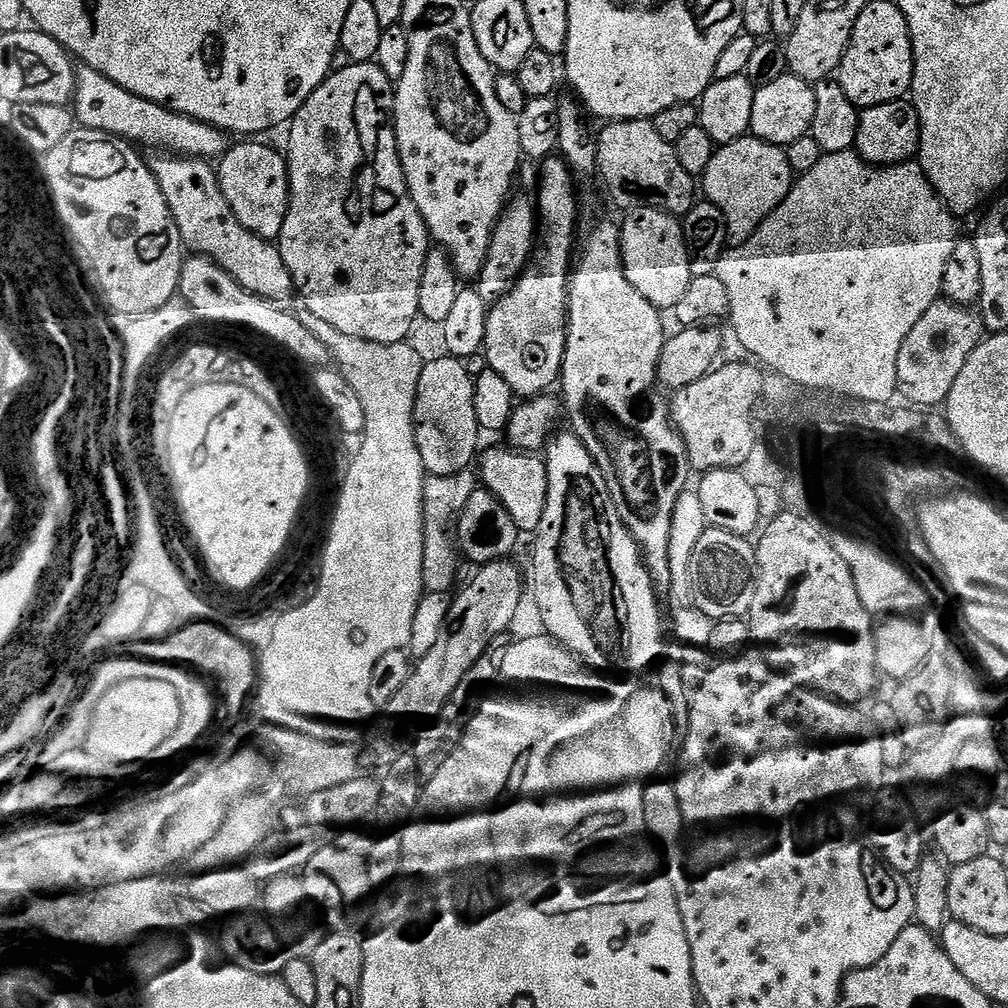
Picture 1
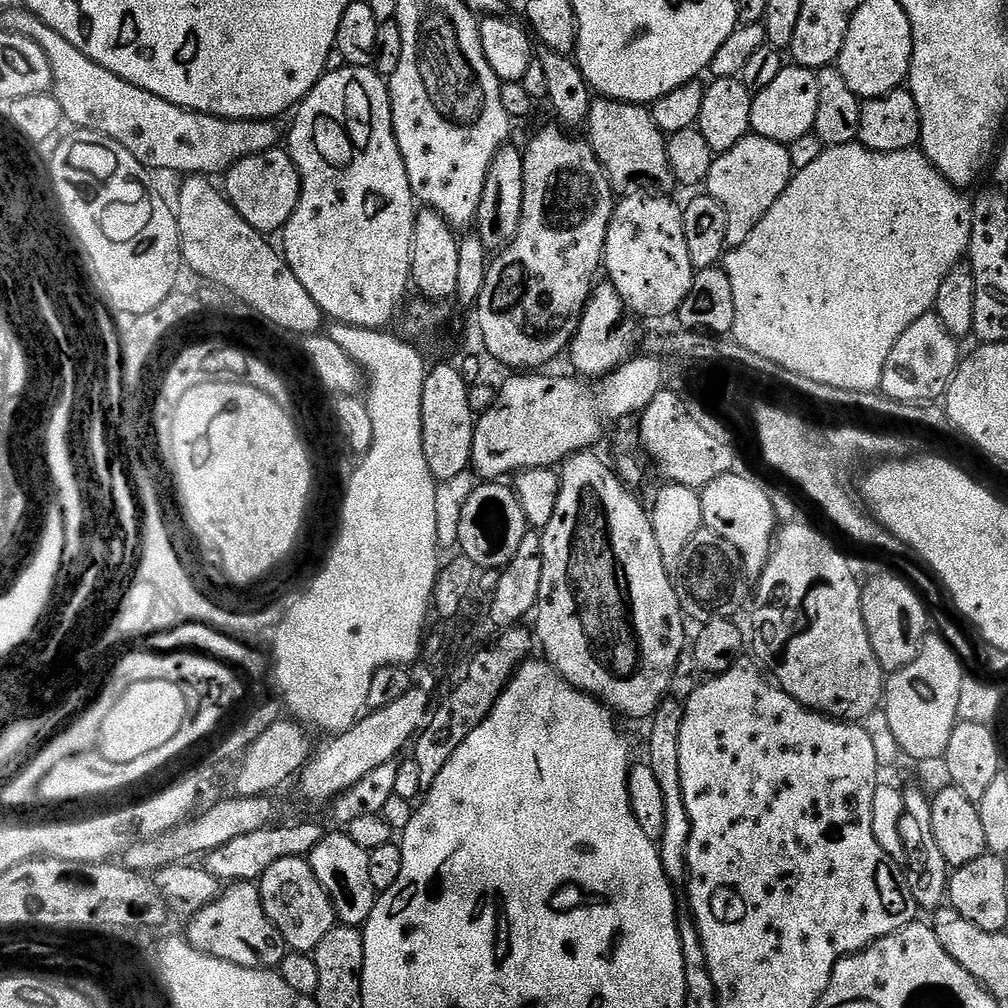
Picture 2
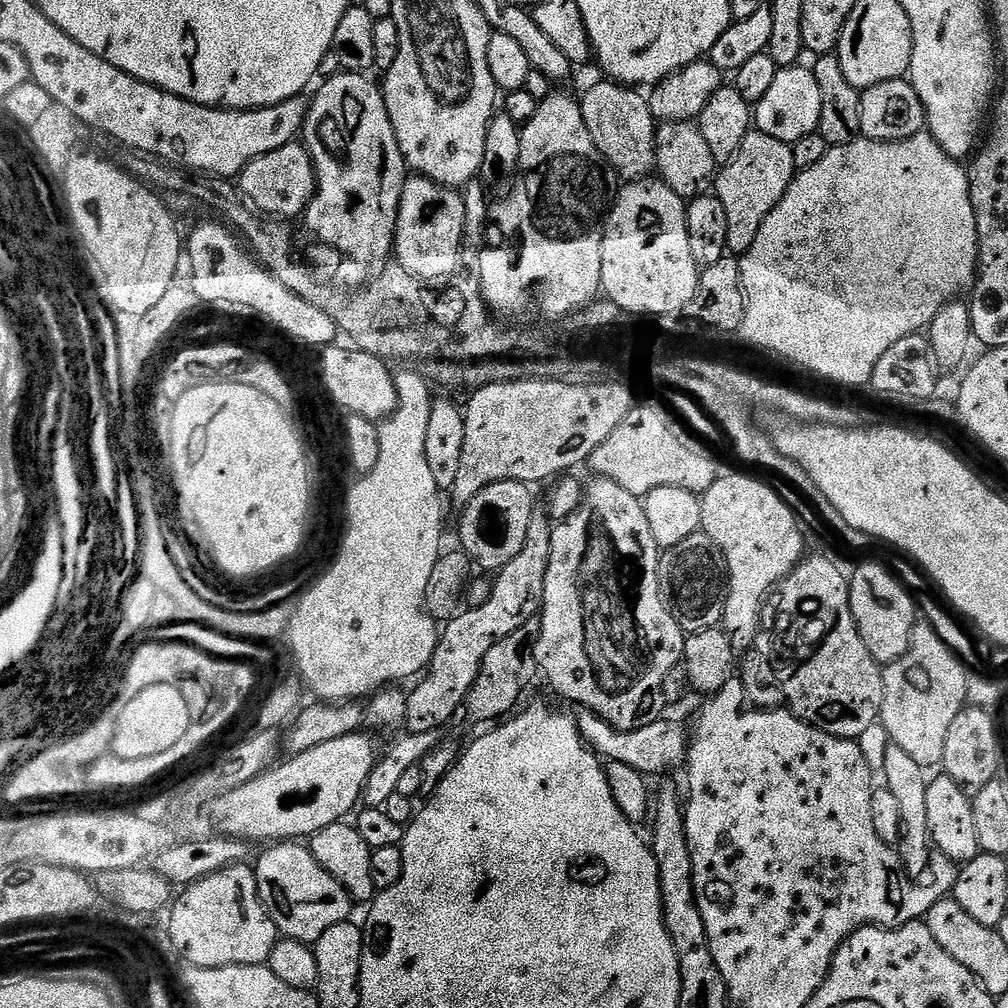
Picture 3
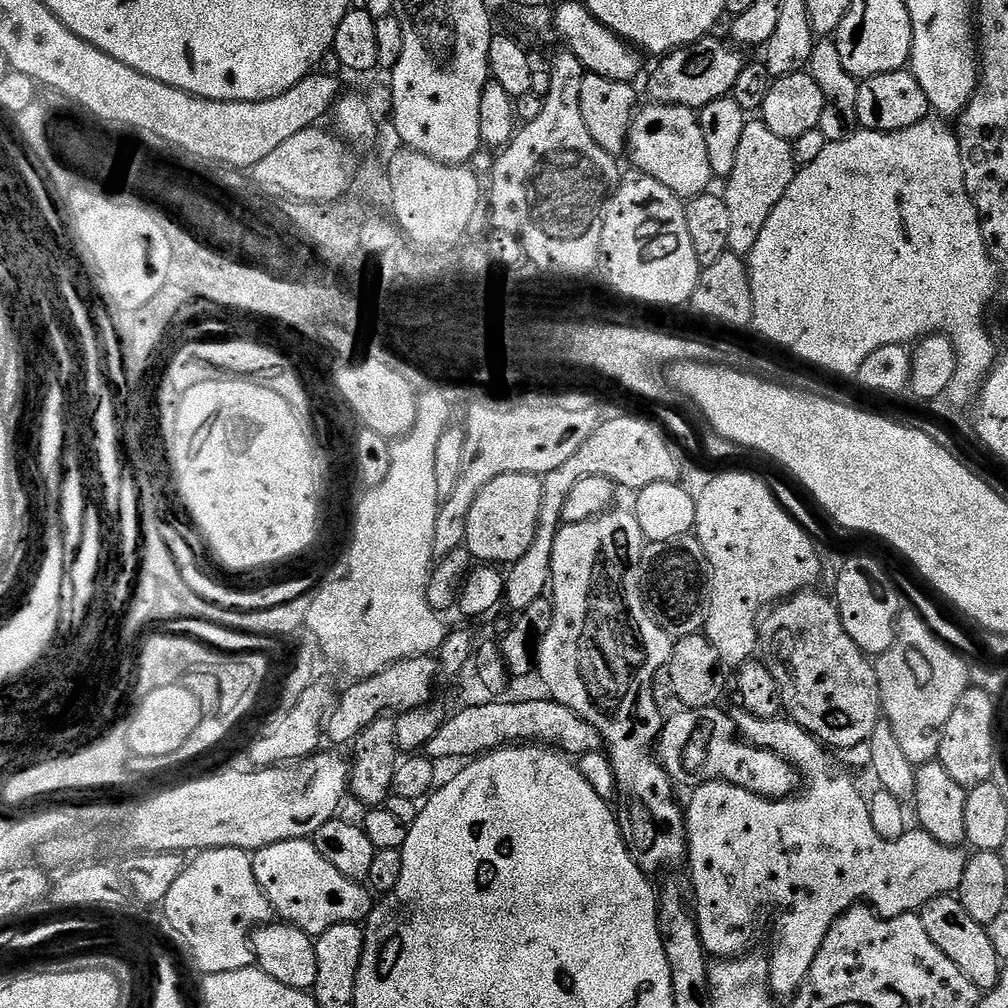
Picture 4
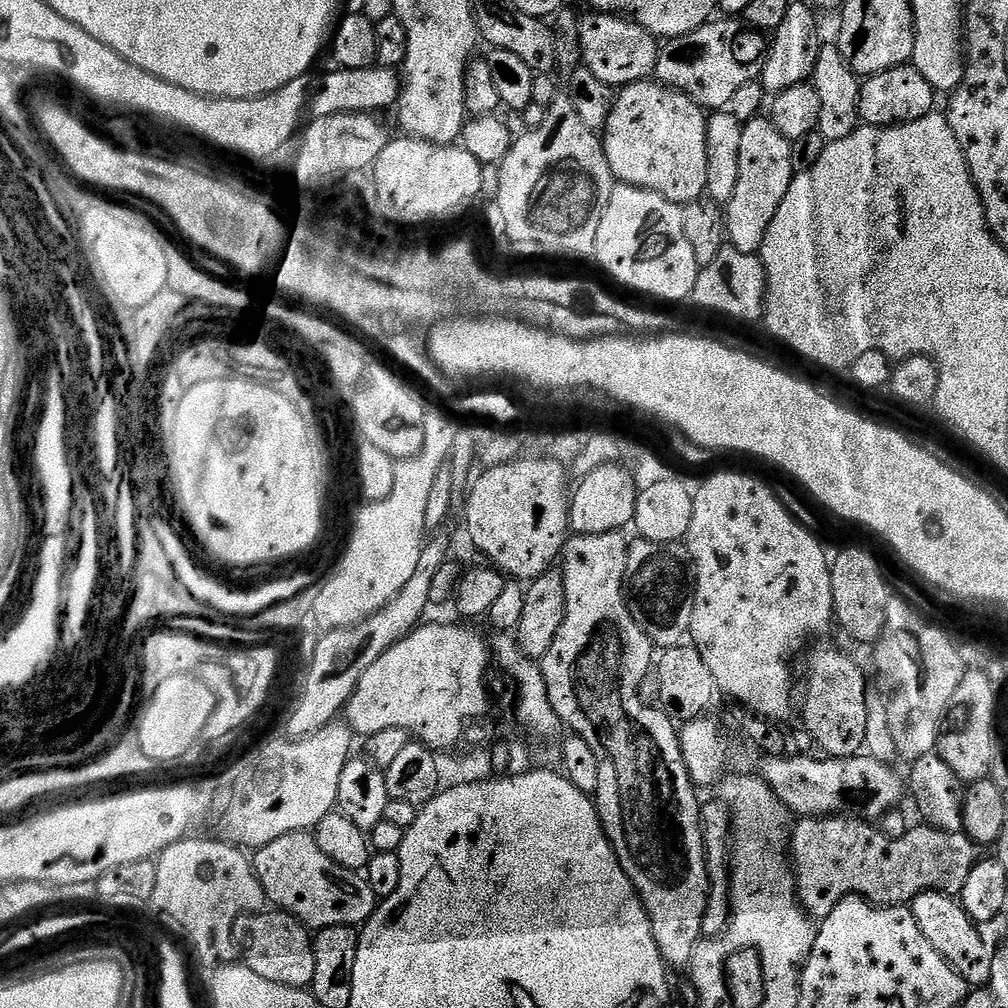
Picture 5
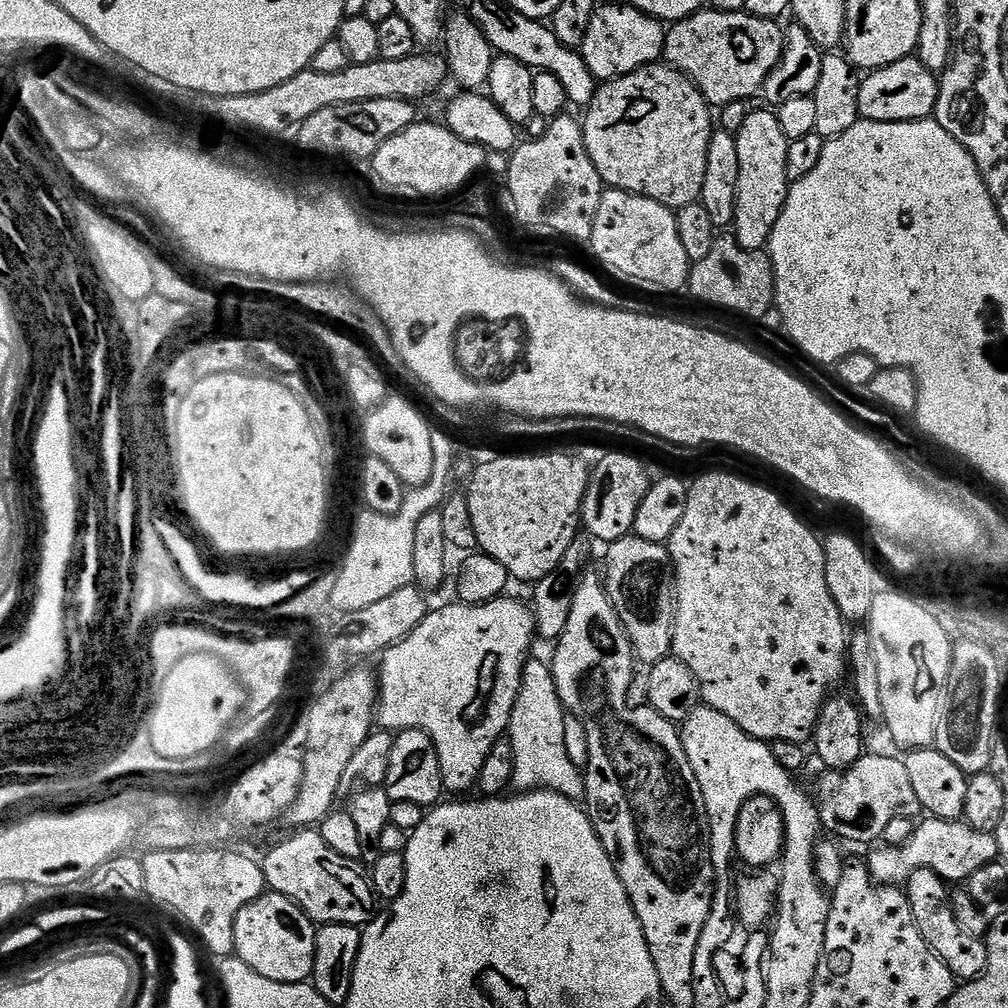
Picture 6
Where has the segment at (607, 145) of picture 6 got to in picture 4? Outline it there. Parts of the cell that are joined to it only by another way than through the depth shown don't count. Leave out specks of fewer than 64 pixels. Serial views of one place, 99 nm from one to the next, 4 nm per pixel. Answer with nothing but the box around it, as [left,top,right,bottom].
[627,102,713,198]

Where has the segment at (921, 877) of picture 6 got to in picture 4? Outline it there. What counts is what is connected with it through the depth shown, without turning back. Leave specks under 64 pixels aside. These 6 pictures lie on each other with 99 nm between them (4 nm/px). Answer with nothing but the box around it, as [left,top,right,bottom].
[918,895,1002,994]

